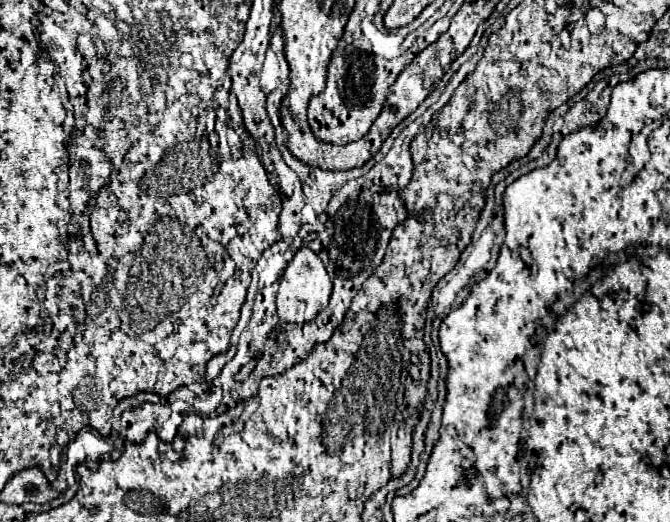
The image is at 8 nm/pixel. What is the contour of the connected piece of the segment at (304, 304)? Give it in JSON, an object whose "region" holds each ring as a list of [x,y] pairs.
{"region":[[[299,249],[293,259],[289,261],[283,277],[281,277],[281,287],[277,293],[277,313],[281,321],[301,321],[307,323],[307,307],[309,307],[309,321],[317,317],[319,311],[323,311],[329,303],[331,295],[331,279],[325,271],[325,265],[321,259],[311,251],[311,249]]]}

